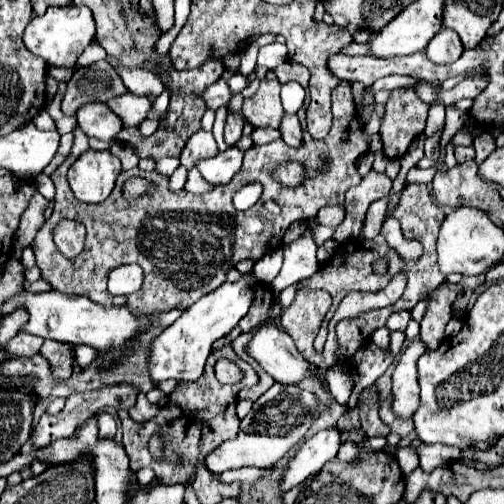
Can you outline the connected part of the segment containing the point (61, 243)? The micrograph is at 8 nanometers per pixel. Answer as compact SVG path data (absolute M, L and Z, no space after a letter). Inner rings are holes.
M59 221L53 229L53 241L55 245L69 259L75 259L83 251L85 243L85 227L77 221Z

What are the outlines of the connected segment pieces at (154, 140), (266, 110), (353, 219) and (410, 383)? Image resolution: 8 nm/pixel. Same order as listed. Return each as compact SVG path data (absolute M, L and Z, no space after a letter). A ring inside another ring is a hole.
M211 57L205 65L189 71L187 75L183 73L179 77L181 83L173 83L173 81L171 83L165 83L165 89L169 91L169 109L165 113L165 123L163 123L165 127L161 125L157 129L157 133L151 135L151 137L143 137L141 133L137 133L137 127L123 127L117 133L115 139L129 143L135 149L135 153L137 153L139 159L149 157L149 159L155 159L157 161L161 157L179 157L181 151L183 151L183 147L185 147L185 143L187 143L187 139L189 139L189 135L193 135L193 131L197 131L197 127L201 127L201 117L203 117L203 113L207 109L205 101L201 99L201 93L209 85L213 85L223 75L223 71L225 71L223 61Z
M273 71L267 73L267 77L261 81L259 91L243 101L243 117L253 127L273 127L277 129L277 123L281 121L281 115L285 115L281 101L279 101L279 89L281 83L273 75Z
M369 171L369 175L365 175L359 185L349 187L345 193L347 215L345 215L345 221L335 229L333 239L337 243L357 239L359 231L361 231L361 223L367 213L367 207L373 201L387 197L391 193L391 187L393 187L391 179L385 173L375 173L375 171Z
M415 339L401 355L393 371L393 411L399 417L413 417L419 403L419 381L417 381L417 359L427 353L427 345Z

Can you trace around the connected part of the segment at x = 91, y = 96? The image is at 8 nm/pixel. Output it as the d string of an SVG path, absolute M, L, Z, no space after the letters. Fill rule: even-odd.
M105 61L81 67L73 79L67 83L65 97L61 101L61 111L65 115L75 115L75 111L91 101L109 101L113 95L127 93L117 73Z

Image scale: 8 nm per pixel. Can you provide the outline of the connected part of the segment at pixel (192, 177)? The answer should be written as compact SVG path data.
M191 169L191 171L189 171L189 179L187 179L187 183L185 183L185 189L191 191L191 193L205 193L205 191L211 191L213 185L207 183L197 169Z

